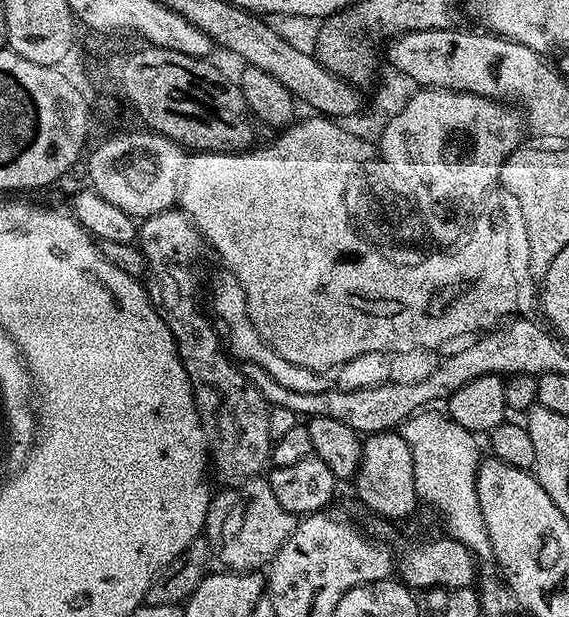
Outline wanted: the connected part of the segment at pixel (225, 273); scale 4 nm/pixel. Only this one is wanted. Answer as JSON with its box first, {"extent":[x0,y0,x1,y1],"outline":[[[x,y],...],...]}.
{"extent":[212,269,338,394],"outline":[[[222,269],[220,271],[212,281],[212,309],[219,317],[217,317],[217,320],[220,323],[222,321],[226,327],[224,337],[227,341],[230,355],[240,363],[252,362],[259,364],[260,367],[268,372],[268,375],[272,376],[272,379],[276,379],[279,385],[291,388],[292,391],[315,394],[337,388],[338,381],[336,381],[334,377],[336,375],[333,372],[329,370],[324,372],[312,371],[311,368],[300,367],[299,364],[290,363],[283,356],[280,356],[277,350],[261,340],[255,325],[251,321],[250,313],[247,310],[247,297],[244,295],[239,281],[229,270]]]}

